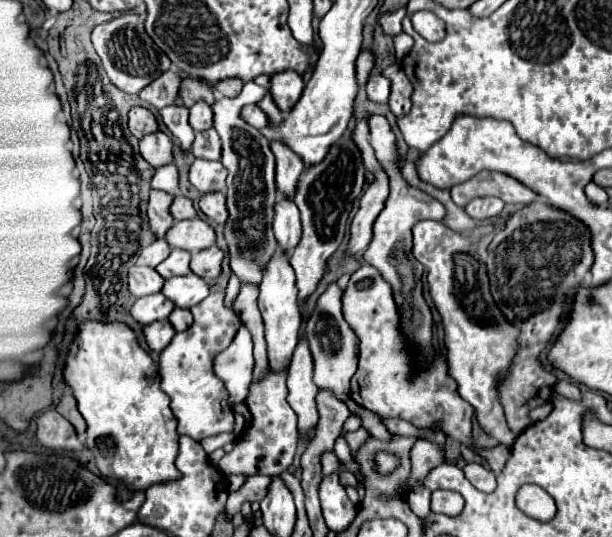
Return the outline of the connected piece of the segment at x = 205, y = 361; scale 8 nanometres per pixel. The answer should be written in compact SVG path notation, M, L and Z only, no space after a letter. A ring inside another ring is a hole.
M210 293L190 311L194 323L186 331L176 333L170 345L160 353L160 387L170 397L172 413L178 419L178 435L202 441L210 435L234 431L234 413L228 403L228 393L212 371L212 359L232 343L240 327L240 317L224 307L224 293Z

